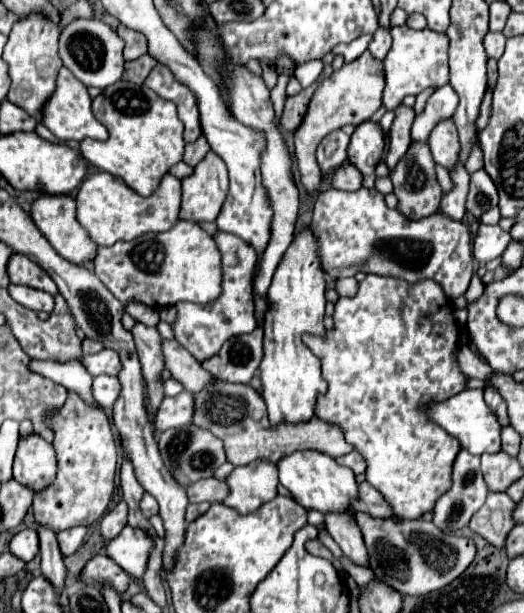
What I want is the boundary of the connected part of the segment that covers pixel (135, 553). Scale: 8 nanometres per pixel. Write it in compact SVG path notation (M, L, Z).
M126 525L114 539L106 543L106 555L122 567L132 579L140 579L146 571L146 557L150 555L150 537L142 533L142 529L134 529Z

